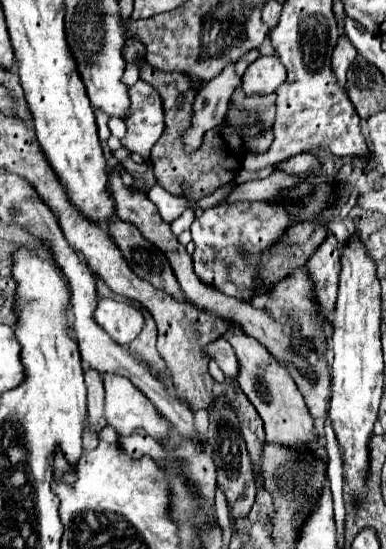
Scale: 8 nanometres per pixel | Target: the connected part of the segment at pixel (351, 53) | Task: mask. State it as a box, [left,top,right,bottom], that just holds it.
[333,37,357,85]

